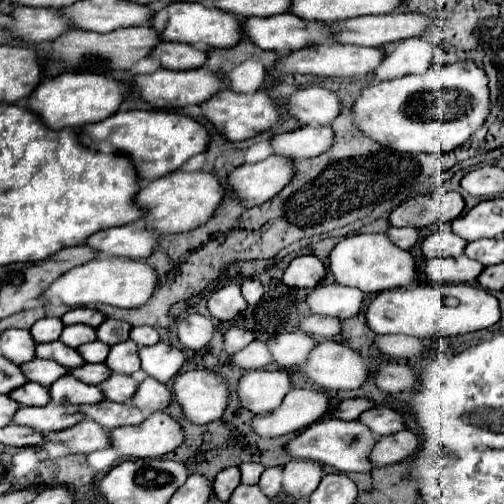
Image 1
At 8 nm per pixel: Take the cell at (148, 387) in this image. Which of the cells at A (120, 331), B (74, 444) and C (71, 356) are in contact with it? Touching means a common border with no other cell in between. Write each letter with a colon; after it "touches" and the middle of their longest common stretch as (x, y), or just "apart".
A: apart
B: apart
C: apart

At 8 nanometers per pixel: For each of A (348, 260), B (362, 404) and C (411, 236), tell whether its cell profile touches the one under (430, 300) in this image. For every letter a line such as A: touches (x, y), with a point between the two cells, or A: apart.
A: touches (391, 289)
B: apart
C: apart

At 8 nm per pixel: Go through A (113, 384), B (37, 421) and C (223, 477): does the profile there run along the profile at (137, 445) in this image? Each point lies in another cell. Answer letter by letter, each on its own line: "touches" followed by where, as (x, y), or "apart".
A: apart
B: apart
C: apart

